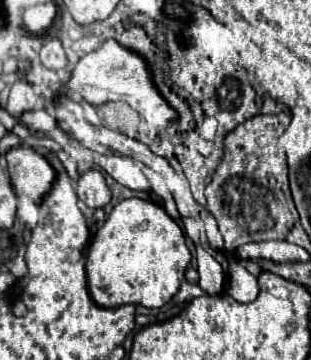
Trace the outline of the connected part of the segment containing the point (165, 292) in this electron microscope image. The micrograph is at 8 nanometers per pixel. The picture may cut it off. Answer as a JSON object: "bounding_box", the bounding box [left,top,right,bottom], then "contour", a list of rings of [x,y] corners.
{"bounding_box":[87,198,189,308],"contour":[[[127,198],[111,210],[87,250],[87,288],[93,302],[103,308],[123,304],[161,308],[177,294],[189,262],[183,232],[165,210],[149,198]]]}

